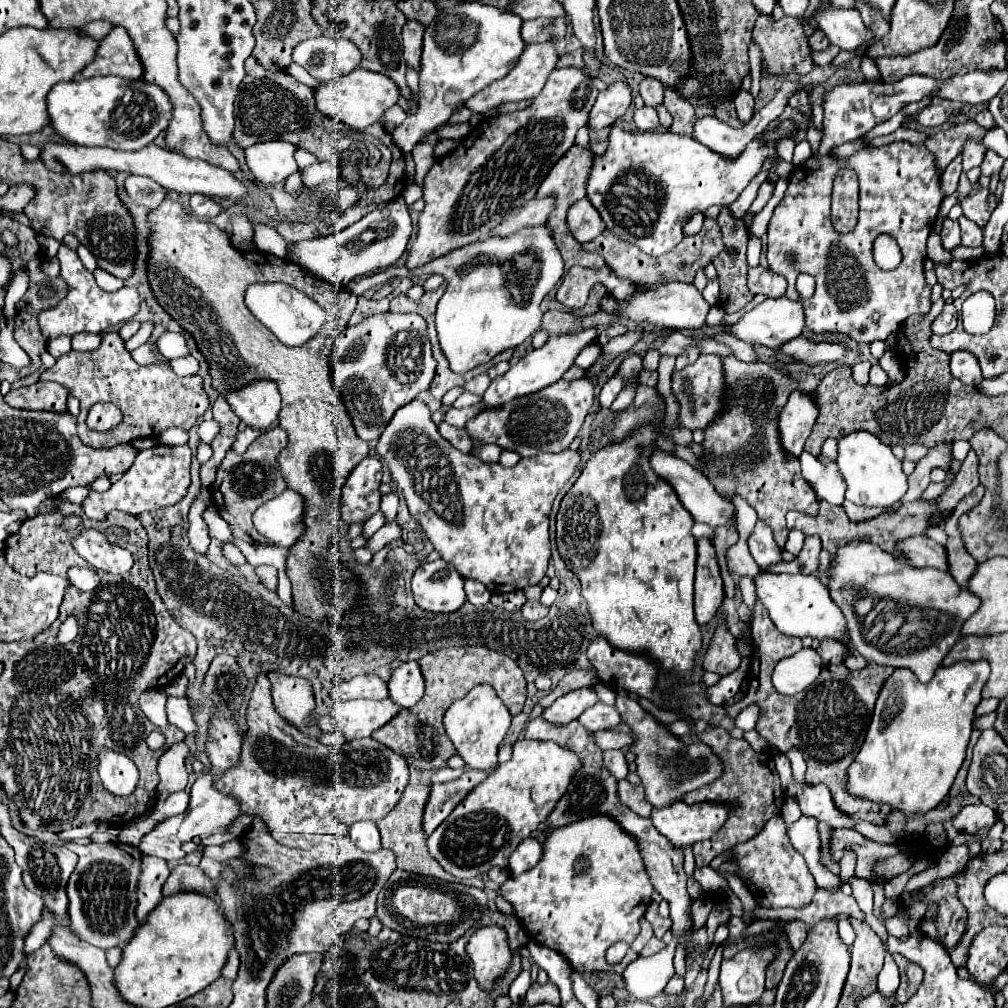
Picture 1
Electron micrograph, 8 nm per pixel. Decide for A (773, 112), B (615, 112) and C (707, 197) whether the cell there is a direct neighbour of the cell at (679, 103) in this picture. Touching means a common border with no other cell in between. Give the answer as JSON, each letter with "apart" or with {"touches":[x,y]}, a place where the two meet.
{"A":{"touches":[693,127]},"B":"apart","C":{"touches":[680,134]}}

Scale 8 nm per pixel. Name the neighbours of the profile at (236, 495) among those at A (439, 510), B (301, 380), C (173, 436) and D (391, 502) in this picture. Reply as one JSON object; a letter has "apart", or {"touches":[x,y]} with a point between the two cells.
{"A":"apart","B":{"touches":[280,453]},"C":"apart","D":"apart"}

